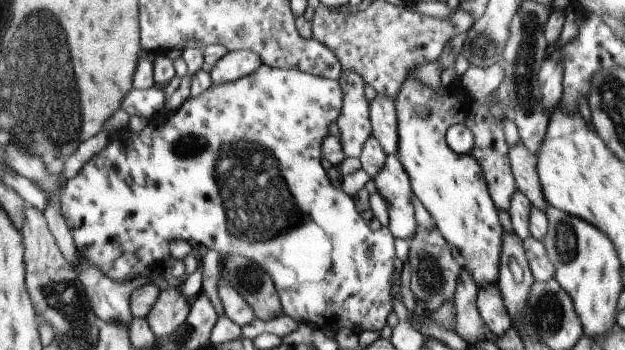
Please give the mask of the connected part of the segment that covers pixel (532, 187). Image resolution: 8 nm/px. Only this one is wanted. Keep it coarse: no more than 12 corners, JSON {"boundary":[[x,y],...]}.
{"boundary":[[522,142],[508,146],[517,189],[545,213],[535,155]]}

